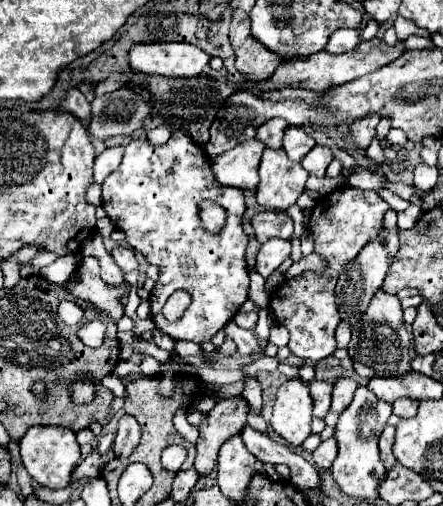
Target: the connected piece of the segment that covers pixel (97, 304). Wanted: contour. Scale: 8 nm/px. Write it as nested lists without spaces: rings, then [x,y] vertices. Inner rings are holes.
[[[82,260],[76,272],[72,274],[72,278],[68,280],[66,290],[72,296],[92,304],[100,312],[108,314],[116,322],[124,316],[124,306],[118,298],[126,294],[128,286],[122,286],[122,288],[108,286],[100,278],[100,266],[96,260]]]

